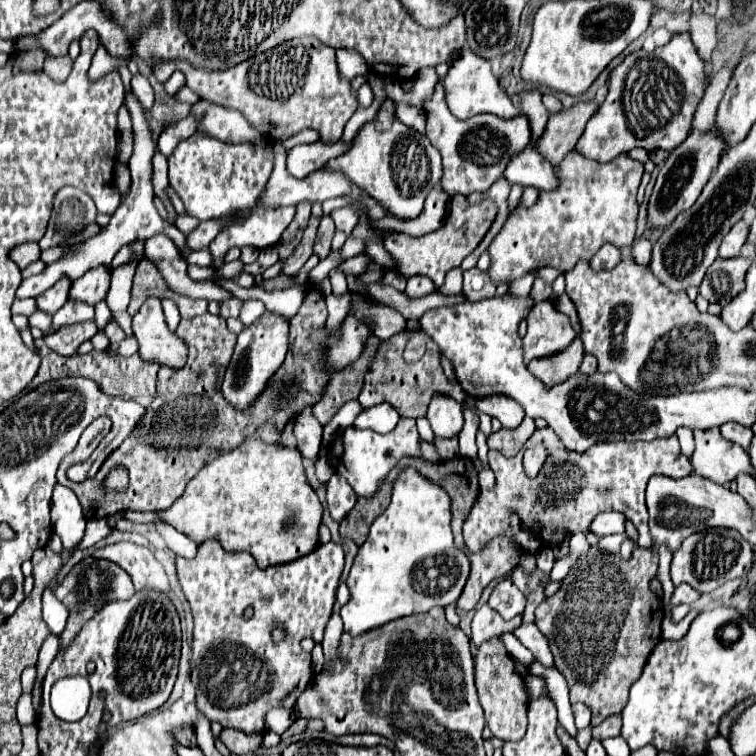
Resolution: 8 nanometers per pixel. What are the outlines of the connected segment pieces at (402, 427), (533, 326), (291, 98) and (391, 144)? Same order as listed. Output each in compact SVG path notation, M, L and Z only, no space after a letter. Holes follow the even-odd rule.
M400 418L395 430L387 434L377 434L373 430L357 430L357 428L347 428L341 438L337 438L329 450L331 466L335 468L337 474L347 478L351 488L365 498L373 498L381 484L385 482L387 474L393 470L393 466L401 458L423 458L421 456L421 446L419 446L419 432L416 420L413 418Z
M539 302L527 316L527 334L523 338L525 362L545 358L567 350L575 340L575 330L567 314L561 314L555 304Z
M311 36L277 44L273 50L255 54L227 70L195 68L185 60L167 60L153 66L153 74L161 84L177 70L185 74L187 86L203 100L239 110L263 136L271 136L273 140L289 138L311 128L321 134L321 142L337 142L347 120L359 106L349 80L339 76L335 50ZM309 118L313 118L313 122L309 122Z
M387 100L375 120L359 130L353 140L353 148L331 160L327 168L341 170L361 192L375 198L391 216L399 220L413 220L423 212L423 202L429 190L441 180L441 154L423 134L401 124L393 110L393 102Z

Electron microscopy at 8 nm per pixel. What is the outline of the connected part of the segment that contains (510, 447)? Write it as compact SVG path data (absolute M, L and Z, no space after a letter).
M527 416L517 430L503 428L501 432L493 432L487 438L487 444L489 444L489 448L503 452L503 456L515 456L523 448L523 444L531 438L533 432L535 432L535 422L533 422L533 418Z

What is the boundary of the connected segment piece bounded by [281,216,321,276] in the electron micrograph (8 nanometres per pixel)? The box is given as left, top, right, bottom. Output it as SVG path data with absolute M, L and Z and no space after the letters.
M315 216L309 218L309 224L307 224L307 228L305 228L305 232L303 232L303 238L301 238L299 246L295 248L295 252L293 252L289 258L283 260L281 274L293 276L293 274L309 260L309 256L313 254L313 244L315 244L315 236L317 236L319 222L321 222L321 218L315 218Z

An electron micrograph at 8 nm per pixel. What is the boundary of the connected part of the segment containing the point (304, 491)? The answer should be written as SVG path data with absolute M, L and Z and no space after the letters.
M255 438L241 442L241 446L205 464L189 482L185 494L171 508L163 512L123 512L123 518L135 524L155 524L157 516L175 530L185 532L187 538L191 538L197 546L207 540L217 540L227 552L251 552L257 566L261 568L269 568L279 562L293 562L293 558L311 554L321 544L319 526L323 506L307 482L299 450L287 446L271 446Z

